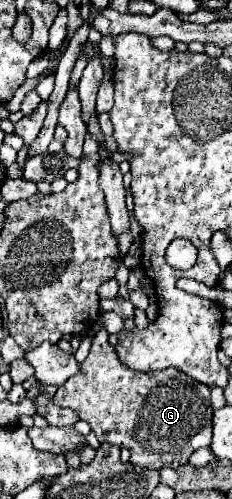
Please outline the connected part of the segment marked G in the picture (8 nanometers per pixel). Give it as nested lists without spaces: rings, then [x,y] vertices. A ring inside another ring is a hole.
[[[102,325],[92,339],[90,353],[80,365],[78,375],[72,375],[58,387],[52,401],[60,407],[74,409],[80,419],[92,427],[98,441],[128,447],[132,461],[140,467],[174,469],[188,463],[188,457],[196,449],[210,447],[214,411],[210,387],[188,379],[188,375],[178,369],[138,373],[122,365]]]

